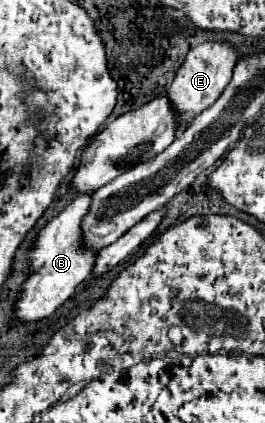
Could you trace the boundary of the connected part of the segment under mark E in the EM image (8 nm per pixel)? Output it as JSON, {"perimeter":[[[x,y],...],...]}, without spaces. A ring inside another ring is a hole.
{"perimeter":[[[227,40],[203,42],[189,50],[189,54],[185,56],[185,62],[181,64],[181,68],[175,74],[173,84],[167,90],[167,96],[171,98],[171,104],[175,106],[179,114],[181,126],[187,126],[199,112],[203,112],[203,108],[211,106],[213,100],[219,98],[219,94],[231,80],[231,70],[237,64],[237,58],[239,58],[237,46]]]}

